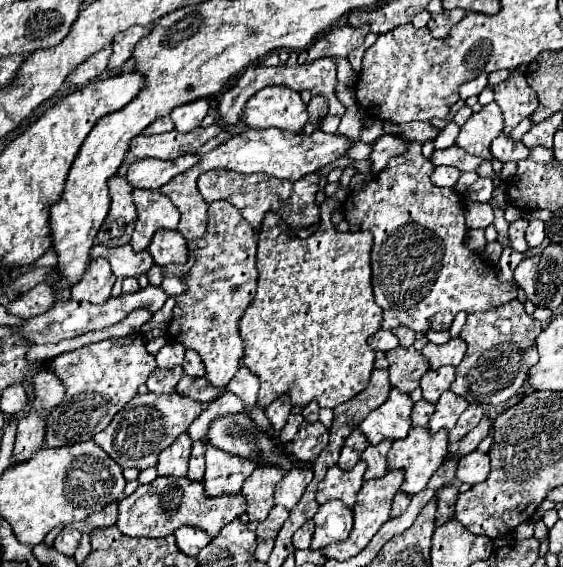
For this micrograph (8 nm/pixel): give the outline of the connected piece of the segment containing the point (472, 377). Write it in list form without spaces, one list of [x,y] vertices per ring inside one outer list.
[[[518,299],[484,313],[468,315],[460,333],[460,339],[468,343],[468,351],[456,367],[456,379],[450,389],[468,403],[500,405],[508,401],[528,381],[528,371],[538,363],[536,337],[540,331],[542,323],[528,317]]]

